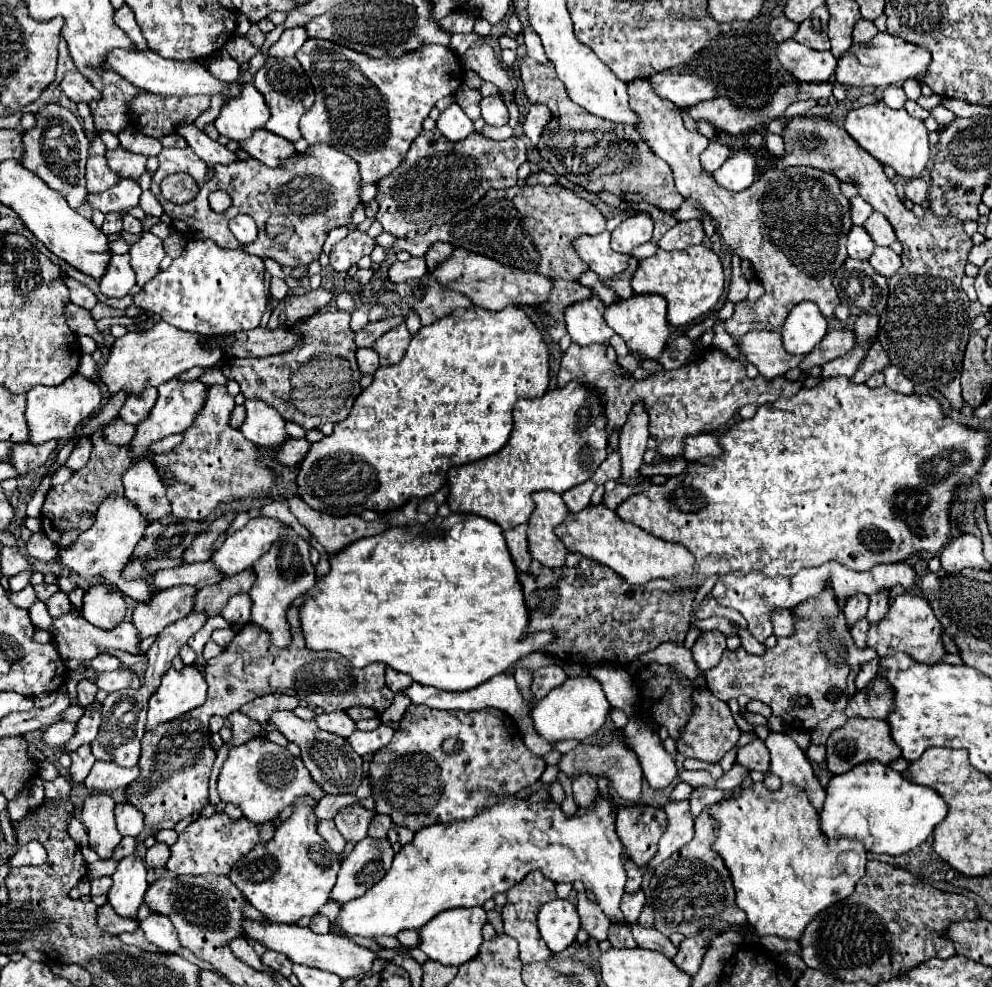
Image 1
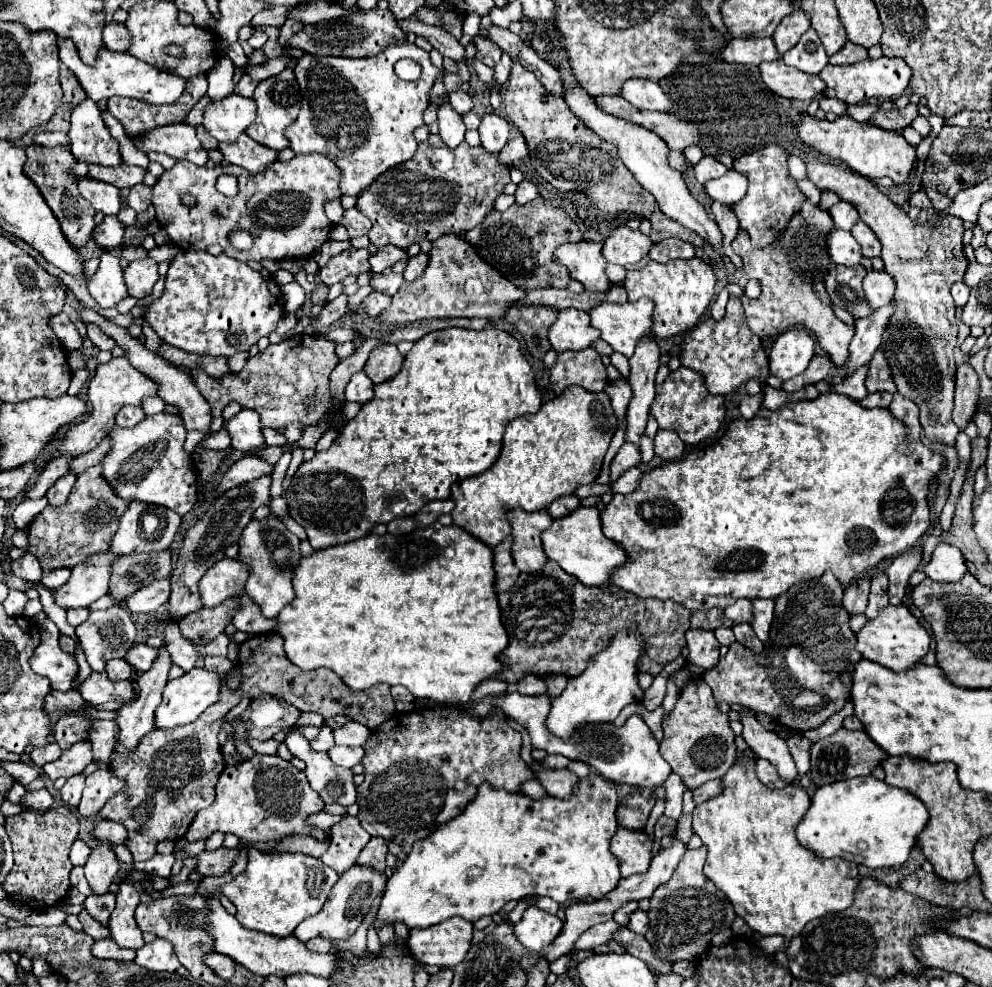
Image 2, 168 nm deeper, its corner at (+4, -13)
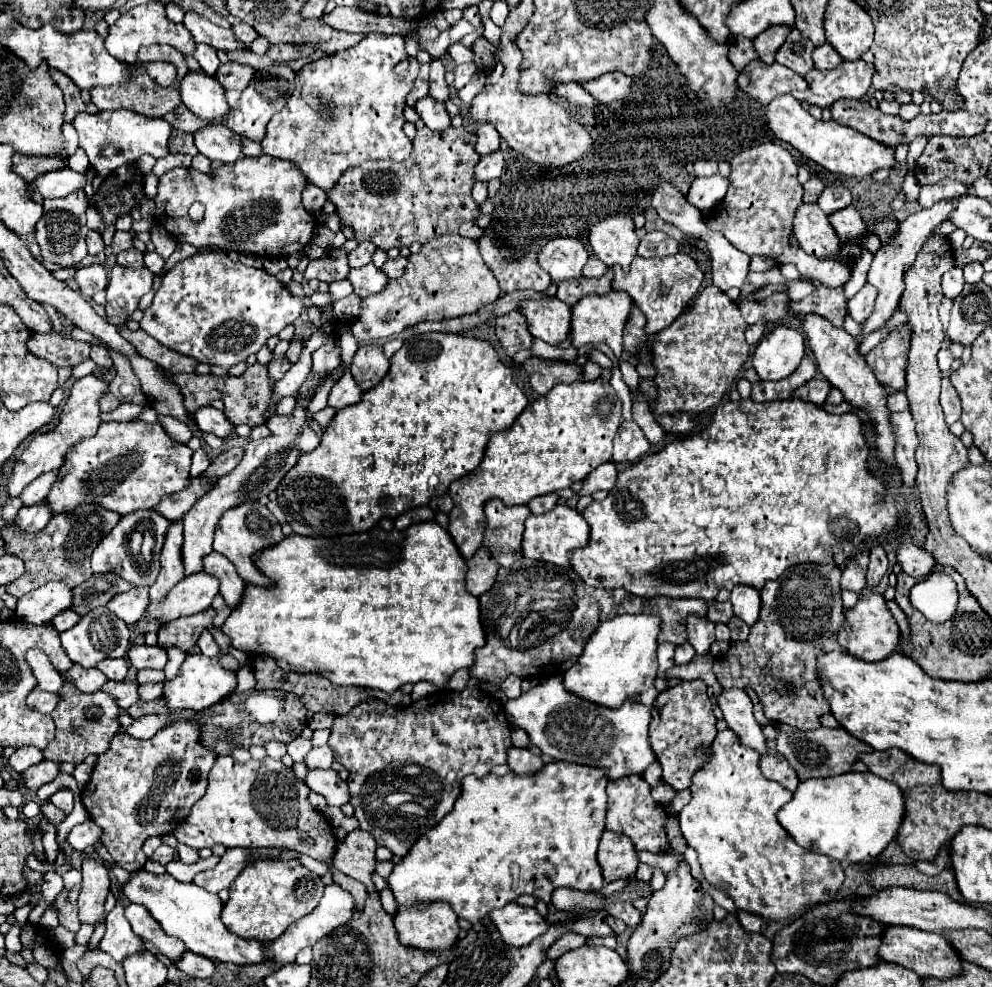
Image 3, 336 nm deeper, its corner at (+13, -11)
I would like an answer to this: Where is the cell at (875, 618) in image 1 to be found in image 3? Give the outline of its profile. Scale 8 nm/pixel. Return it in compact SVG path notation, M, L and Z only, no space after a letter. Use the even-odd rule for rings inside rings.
M882 546L874 548L870 552L870 564L868 564L868 576L866 576L866 586L868 588L874 588L880 584L882 576L886 574L888 570L888 558L886 558L886 552Z

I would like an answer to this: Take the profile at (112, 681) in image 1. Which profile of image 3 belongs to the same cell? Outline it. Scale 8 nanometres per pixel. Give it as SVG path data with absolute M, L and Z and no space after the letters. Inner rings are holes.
M74 664L70 670L68 670L68 680L82 692L96 692L100 690L108 678L98 670L98 668L82 668L78 664Z

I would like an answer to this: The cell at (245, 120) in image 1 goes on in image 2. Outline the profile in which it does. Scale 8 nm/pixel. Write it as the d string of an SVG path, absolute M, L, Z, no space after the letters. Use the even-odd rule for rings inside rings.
M229 94L221 100L211 100L203 112L205 130L219 142L231 142L255 122L255 102L239 94Z

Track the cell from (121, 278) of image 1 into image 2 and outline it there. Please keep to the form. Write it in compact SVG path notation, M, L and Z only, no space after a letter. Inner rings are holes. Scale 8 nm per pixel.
M105 252L95 276L87 282L87 290L101 308L111 308L119 300L127 298L127 286L123 284L123 268L119 258Z

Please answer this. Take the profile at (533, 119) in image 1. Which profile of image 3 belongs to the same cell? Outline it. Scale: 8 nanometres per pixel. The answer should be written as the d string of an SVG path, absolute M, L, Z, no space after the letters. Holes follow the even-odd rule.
M496 150L494 154L486 154L480 158L476 166L476 180L490 182L492 178L500 178L502 170L504 170L504 156L502 150Z

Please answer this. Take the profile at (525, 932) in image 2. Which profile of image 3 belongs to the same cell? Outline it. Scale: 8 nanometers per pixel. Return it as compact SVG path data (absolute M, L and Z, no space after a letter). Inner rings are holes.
M516 902L506 904L500 910L490 912L502 940L510 946L528 946L536 936L548 930L548 922L538 914L536 908L520 906Z

